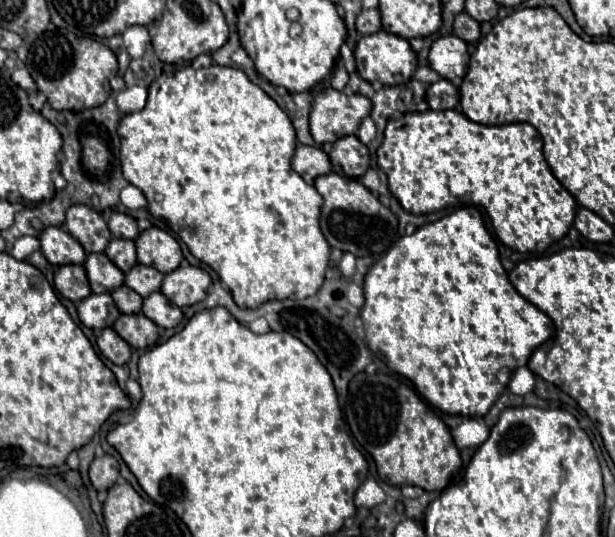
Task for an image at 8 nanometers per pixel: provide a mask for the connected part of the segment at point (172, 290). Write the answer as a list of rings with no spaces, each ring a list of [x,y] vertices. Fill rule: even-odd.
[[[180,266],[174,272],[164,276],[162,294],[170,302],[184,308],[184,306],[192,306],[192,304],[204,300],[210,284],[212,284],[212,278],[202,268]]]

